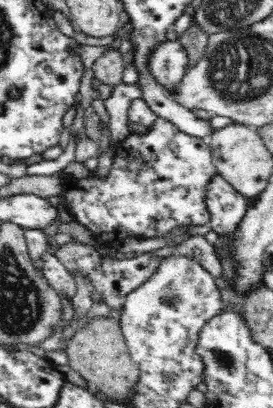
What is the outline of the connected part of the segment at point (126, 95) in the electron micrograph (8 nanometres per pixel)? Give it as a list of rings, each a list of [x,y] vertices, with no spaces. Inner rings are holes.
[[[120,82],[113,86],[110,97],[103,101],[108,112],[109,131],[111,131],[113,143],[119,143],[129,134],[125,123],[127,122],[130,101],[141,96],[142,89],[139,83],[126,85],[126,83]]]

